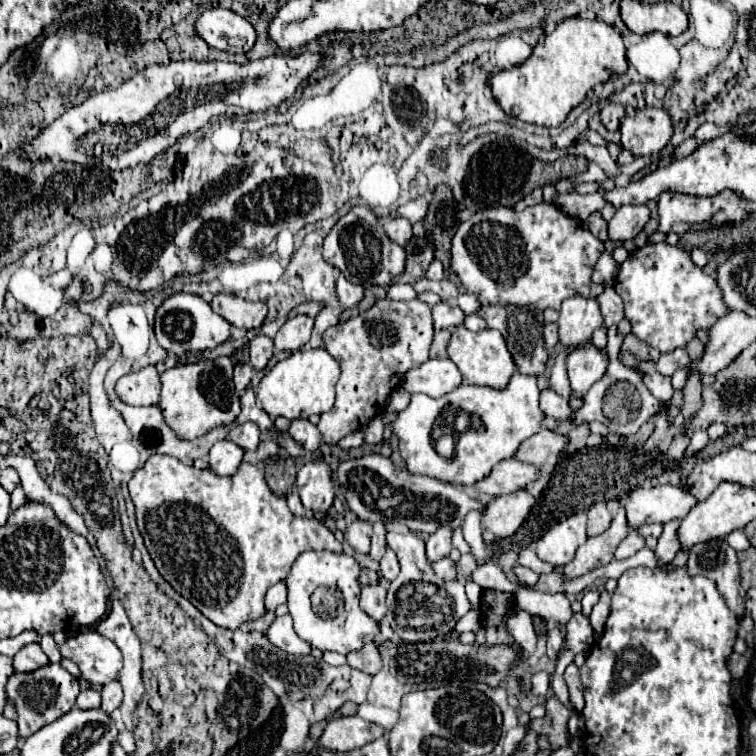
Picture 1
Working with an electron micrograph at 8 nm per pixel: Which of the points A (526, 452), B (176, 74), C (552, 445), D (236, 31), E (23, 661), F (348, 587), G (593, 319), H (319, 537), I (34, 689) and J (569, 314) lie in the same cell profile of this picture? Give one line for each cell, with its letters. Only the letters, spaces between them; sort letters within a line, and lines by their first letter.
A C
B
D
E
F
G J
H
I

